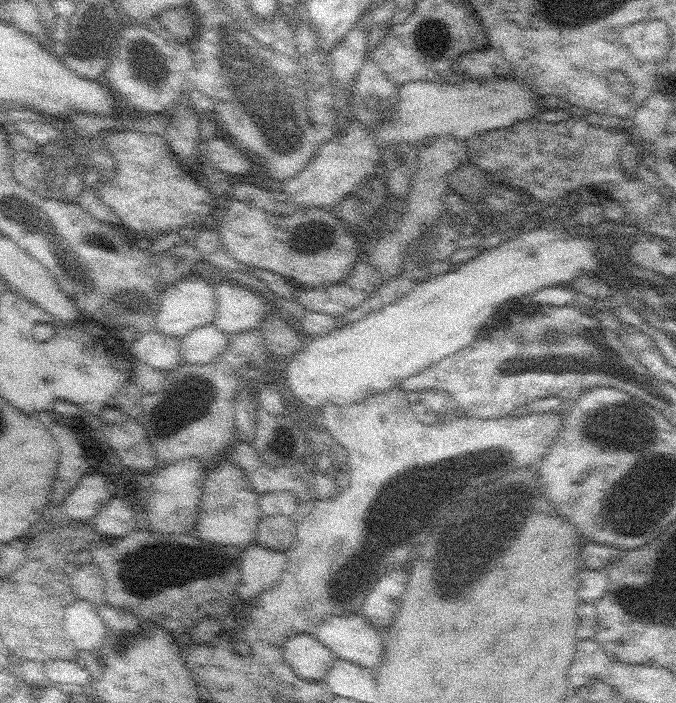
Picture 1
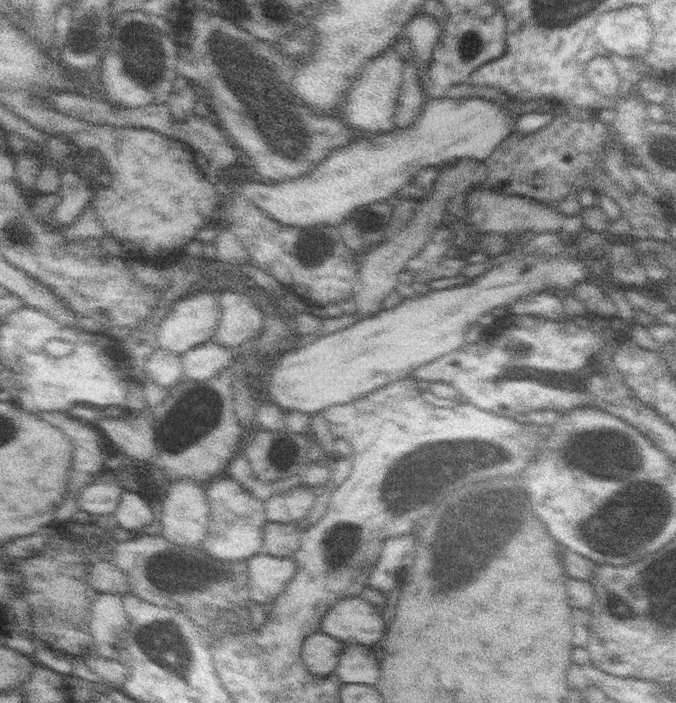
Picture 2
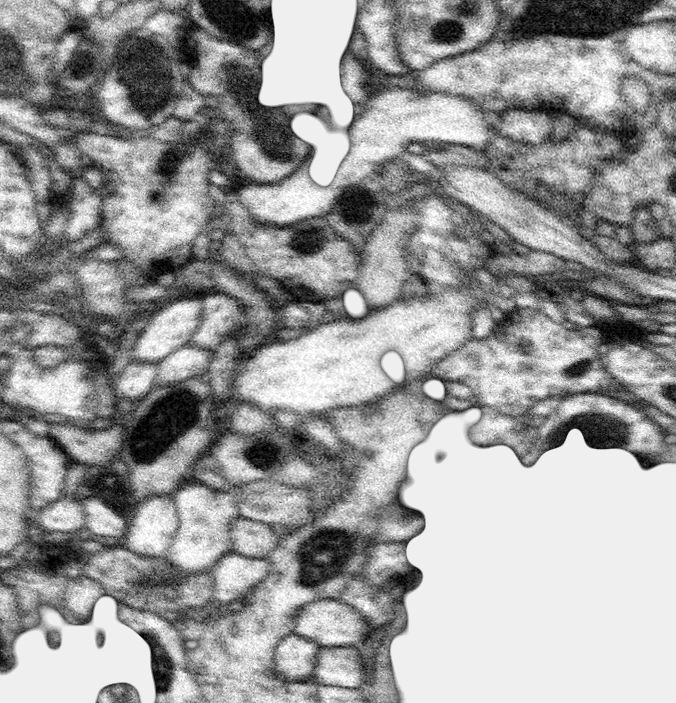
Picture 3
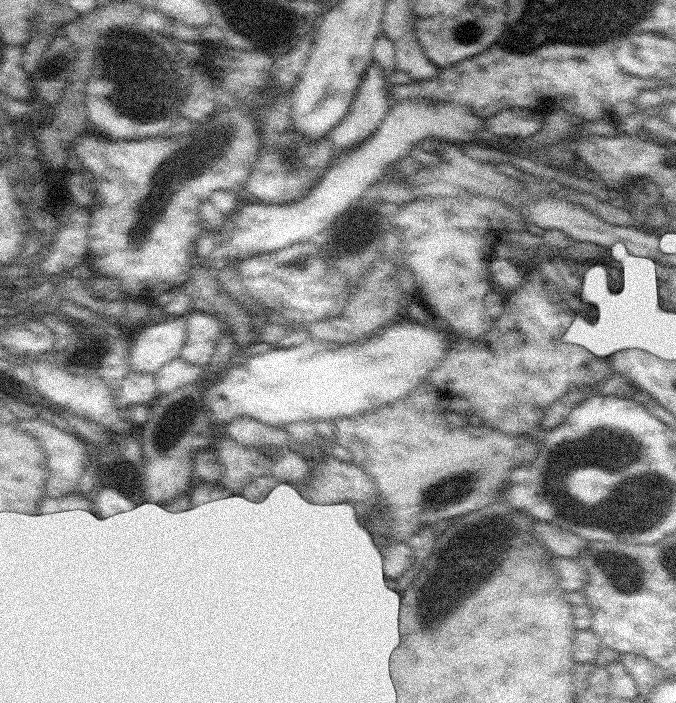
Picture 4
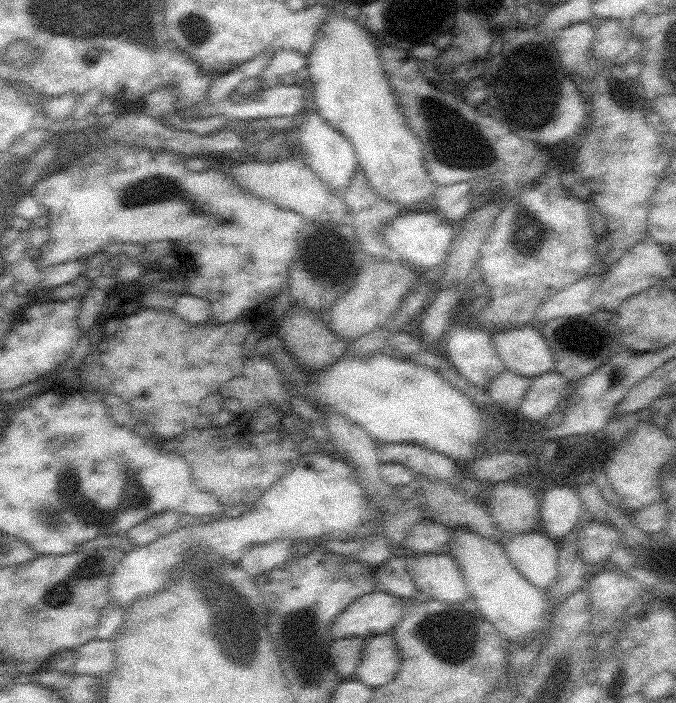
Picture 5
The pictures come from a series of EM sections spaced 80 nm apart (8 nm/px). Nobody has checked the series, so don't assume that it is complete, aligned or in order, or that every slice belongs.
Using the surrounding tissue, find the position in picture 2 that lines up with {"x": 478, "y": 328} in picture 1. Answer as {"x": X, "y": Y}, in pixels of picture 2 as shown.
{"x": 469, "y": 334}

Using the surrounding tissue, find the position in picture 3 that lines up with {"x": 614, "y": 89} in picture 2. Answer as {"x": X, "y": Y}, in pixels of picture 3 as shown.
{"x": 644, "y": 107}

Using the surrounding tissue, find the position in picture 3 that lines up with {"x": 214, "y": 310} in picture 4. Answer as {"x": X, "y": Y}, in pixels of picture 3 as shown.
{"x": 226, "y": 293}

